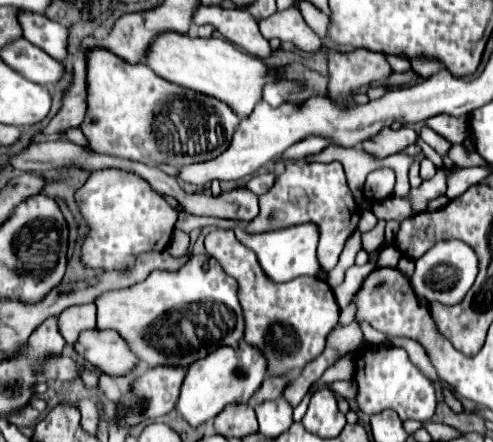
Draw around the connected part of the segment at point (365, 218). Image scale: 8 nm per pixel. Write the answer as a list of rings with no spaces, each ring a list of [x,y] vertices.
[[[371,210],[364,211],[360,215],[357,230],[361,233],[368,232],[374,228],[374,225],[376,225],[376,221],[378,221],[378,219],[374,217],[374,213],[372,213]]]

